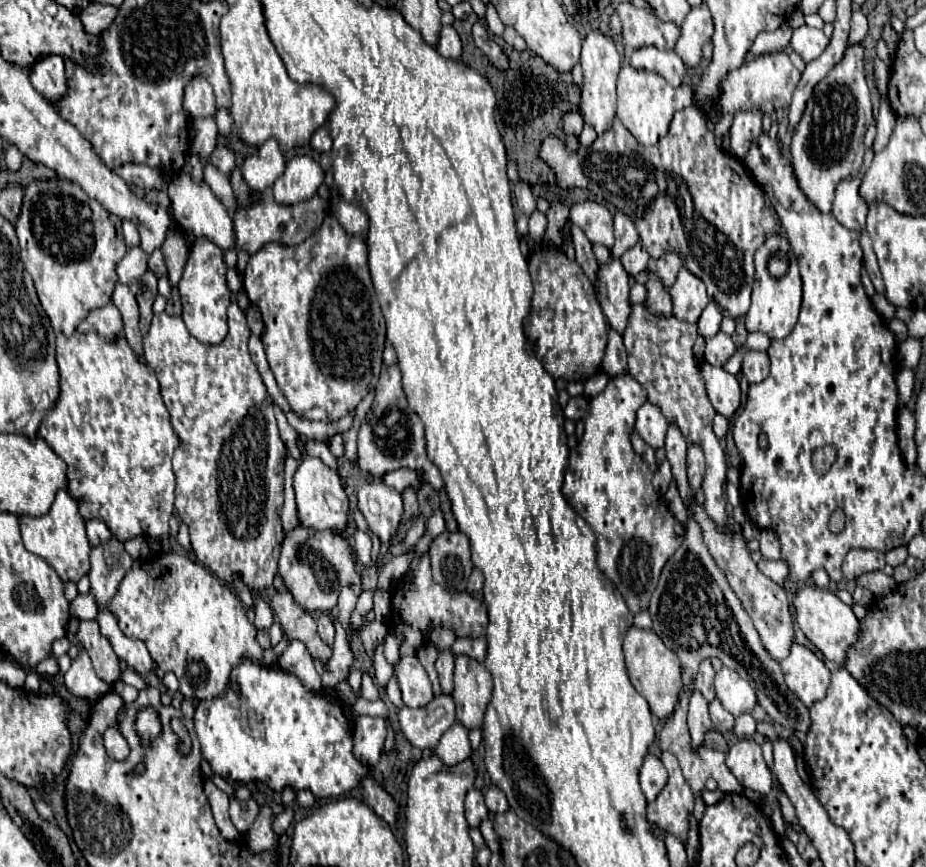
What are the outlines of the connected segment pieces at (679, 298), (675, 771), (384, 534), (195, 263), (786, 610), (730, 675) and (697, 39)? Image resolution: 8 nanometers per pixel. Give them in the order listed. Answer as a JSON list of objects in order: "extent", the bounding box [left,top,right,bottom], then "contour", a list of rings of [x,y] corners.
[{"extent":[670,267,708,323],"contour":[[[686,267],[680,269],[674,285],[670,287],[672,303],[674,303],[674,317],[696,323],[702,309],[708,305],[708,295],[706,295],[706,285],[702,279],[694,277]]]},{"extent":[646,753,694,845],"contour":[[[662,753],[662,763],[668,771],[668,783],[662,789],[662,793],[648,805],[646,819],[650,823],[656,823],[666,833],[674,835],[686,845],[690,821],[688,815],[694,809],[694,795],[690,791],[690,785],[686,785],[686,779],[682,777],[678,759],[674,753]]]},{"extent":[358,477,402,543],"contour":[[[378,477],[366,481],[358,489],[358,509],[366,517],[374,537],[382,543],[394,537],[402,515],[402,497],[396,489],[382,485],[382,479]]]},{"extent":[178,237,230,345],"contour":[[[196,237],[194,243],[188,249],[188,261],[182,273],[182,279],[178,283],[180,297],[182,297],[182,319],[188,327],[188,331],[202,343],[208,345],[220,345],[226,339],[226,307],[230,305],[230,289],[226,285],[226,263],[224,263],[224,251],[218,249],[210,239]]]},{"extent":[694,507,794,661],"contour":[[[694,507],[694,515],[696,515],[696,521],[700,523],[700,527],[704,531],[704,541],[708,545],[714,561],[724,571],[724,575],[730,581],[730,587],[736,591],[736,595],[740,597],[744,609],[752,617],[754,627],[760,633],[760,639],[762,639],[764,647],[768,649],[768,653],[776,661],[782,661],[790,653],[790,645],[794,641],[794,625],[792,625],[790,605],[788,605],[788,597],[786,597],[784,589],[780,585],[776,585],[772,579],[768,579],[764,573],[758,571],[756,563],[750,559],[750,553],[746,549],[746,541],[740,533],[724,535],[720,531],[716,531],[714,523],[708,519],[708,515],[704,513],[702,507]]]},{"extent":[716,667,756,717],"contour":[[[724,667],[716,673],[716,697],[720,703],[736,717],[742,713],[750,713],[756,707],[756,693],[754,687],[742,679],[736,671]]]},{"extent":[674,3,714,67],"contour":[[[706,3],[692,7],[690,13],[686,15],[686,21],[682,25],[682,35],[674,47],[674,51],[682,57],[682,61],[690,67],[698,65],[702,59],[702,47],[704,43],[710,41],[714,31],[712,25],[712,15]]]}]

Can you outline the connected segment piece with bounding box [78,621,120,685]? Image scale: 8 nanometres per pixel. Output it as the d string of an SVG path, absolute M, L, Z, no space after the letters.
M82 621L80 629L78 629L78 639L84 645L84 649L88 651L90 659L94 663L96 675L102 681L106 681L108 685L118 681L120 679L120 659L114 653L110 641L106 637L102 637L98 621Z

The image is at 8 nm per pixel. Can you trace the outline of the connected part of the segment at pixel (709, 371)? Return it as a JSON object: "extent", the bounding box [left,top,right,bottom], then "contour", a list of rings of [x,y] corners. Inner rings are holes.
{"extent":[702,365,740,417],"contour":[[[702,365],[702,375],[706,381],[708,397],[716,409],[724,417],[732,417],[740,407],[740,385],[734,375],[726,373],[722,367]]]}

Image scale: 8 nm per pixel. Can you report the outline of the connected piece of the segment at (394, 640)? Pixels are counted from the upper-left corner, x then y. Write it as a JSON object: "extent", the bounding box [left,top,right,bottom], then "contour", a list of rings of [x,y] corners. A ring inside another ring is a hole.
{"extent":[384,633,400,665],"contour":[[[388,633],[386,641],[384,641],[384,657],[386,657],[386,661],[390,661],[392,665],[398,661],[398,647],[400,647],[400,637]]]}

